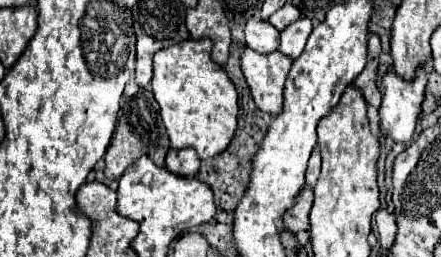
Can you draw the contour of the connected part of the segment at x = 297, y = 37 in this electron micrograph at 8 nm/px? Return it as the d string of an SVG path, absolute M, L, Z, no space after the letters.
M301 17L297 19L295 23L291 23L289 27L285 27L285 31L281 31L281 37L279 37L279 51L283 51L283 55L291 57L291 59L297 59L303 49L305 49L305 41L311 33L311 21Z

